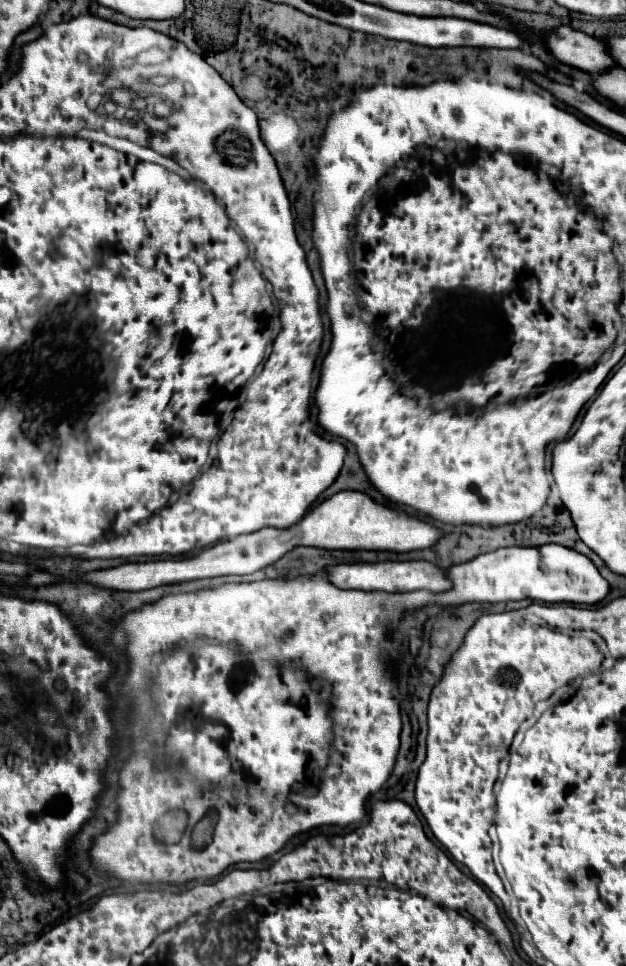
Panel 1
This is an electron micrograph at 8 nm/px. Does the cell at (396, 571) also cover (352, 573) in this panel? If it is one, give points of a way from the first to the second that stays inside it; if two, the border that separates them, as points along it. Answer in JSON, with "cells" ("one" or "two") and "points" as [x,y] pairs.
{"cells":"one","points":[[374,581]]}

